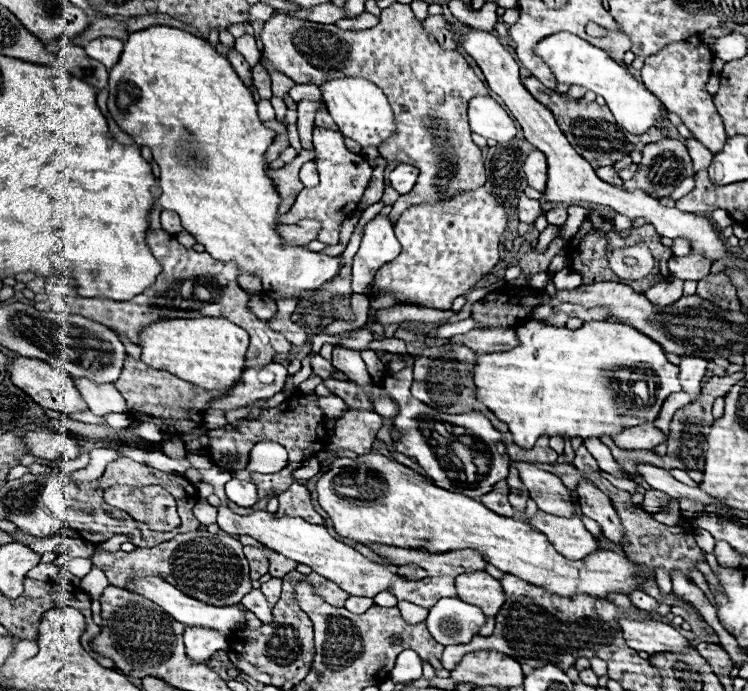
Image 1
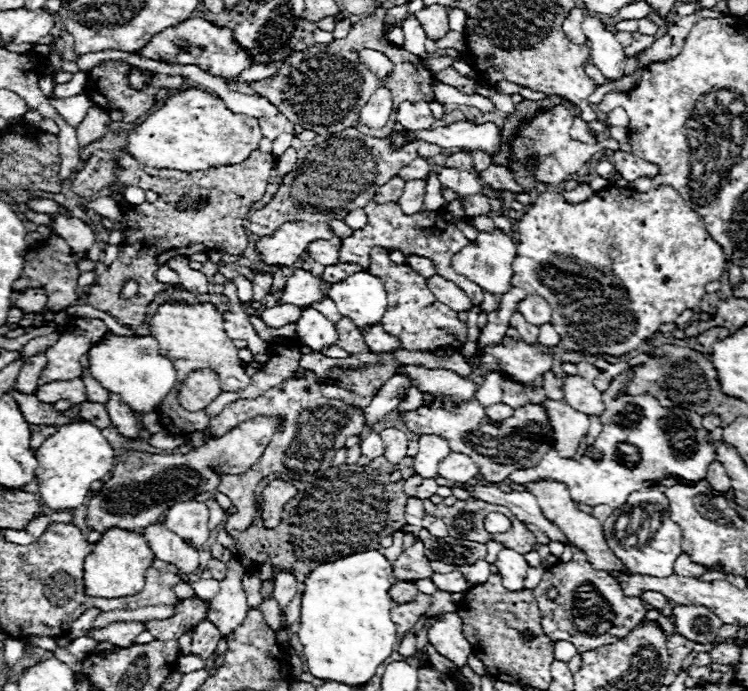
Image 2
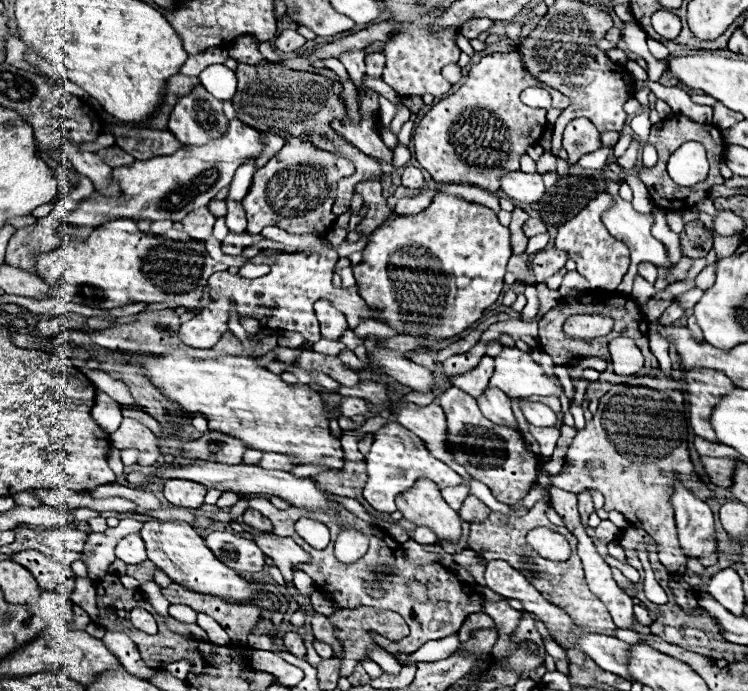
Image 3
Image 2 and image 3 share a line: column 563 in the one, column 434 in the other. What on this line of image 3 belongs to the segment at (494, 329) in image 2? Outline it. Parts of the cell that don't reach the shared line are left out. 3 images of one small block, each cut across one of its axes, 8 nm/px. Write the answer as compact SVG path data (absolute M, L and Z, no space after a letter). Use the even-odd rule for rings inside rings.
M438 192L430 206L420 214L398 216L396 220L378 226L364 248L364 260L352 266L352 270L360 286L360 296L368 306L384 312L388 326L396 328L400 334L426 336L430 340L428 348L432 348L436 342L464 332L498 300L510 256L510 230L498 222L494 210L460 196ZM404 268L412 274L400 274ZM414 270L428 270L432 274L414 274Z

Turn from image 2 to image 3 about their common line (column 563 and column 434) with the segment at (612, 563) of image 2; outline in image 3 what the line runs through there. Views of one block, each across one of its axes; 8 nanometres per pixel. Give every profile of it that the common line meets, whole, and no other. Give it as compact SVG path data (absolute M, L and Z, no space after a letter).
M418 478L416 484L396 496L396 506L406 520L416 526L428 526L436 532L438 540L458 540L460 538L460 516L452 510L436 484L428 478Z

